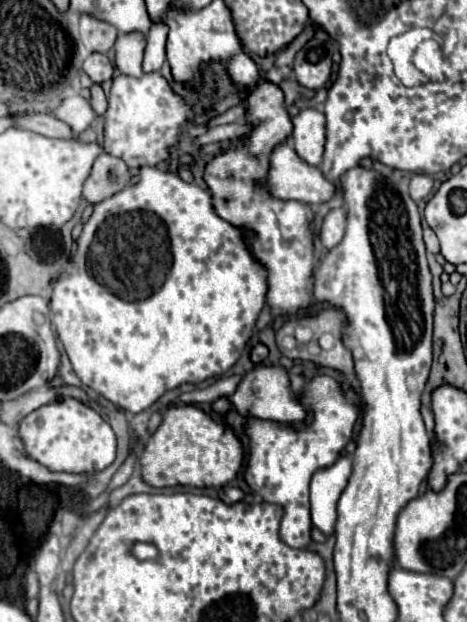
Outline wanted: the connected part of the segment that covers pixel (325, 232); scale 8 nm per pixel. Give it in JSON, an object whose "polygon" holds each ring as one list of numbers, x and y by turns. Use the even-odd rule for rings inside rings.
{"polygon":[[332,209,322,223,320,241,326,249,334,249,346,233,346,209]]}

